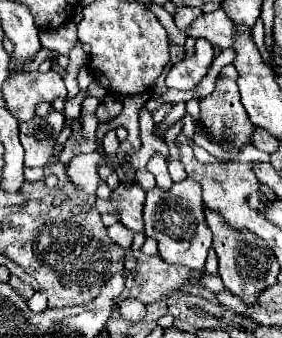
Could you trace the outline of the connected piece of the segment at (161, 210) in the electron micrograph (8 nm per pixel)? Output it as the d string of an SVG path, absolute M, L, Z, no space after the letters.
M169 160L169 172L173 184L169 190L153 188L147 192L145 206L143 206L143 220L145 220L145 234L159 244L159 256L165 262L183 264L193 270L203 270L207 252L211 248L211 230L207 228L205 214L203 214L203 202L201 202L201 186L197 180L187 178L187 172L181 162Z

